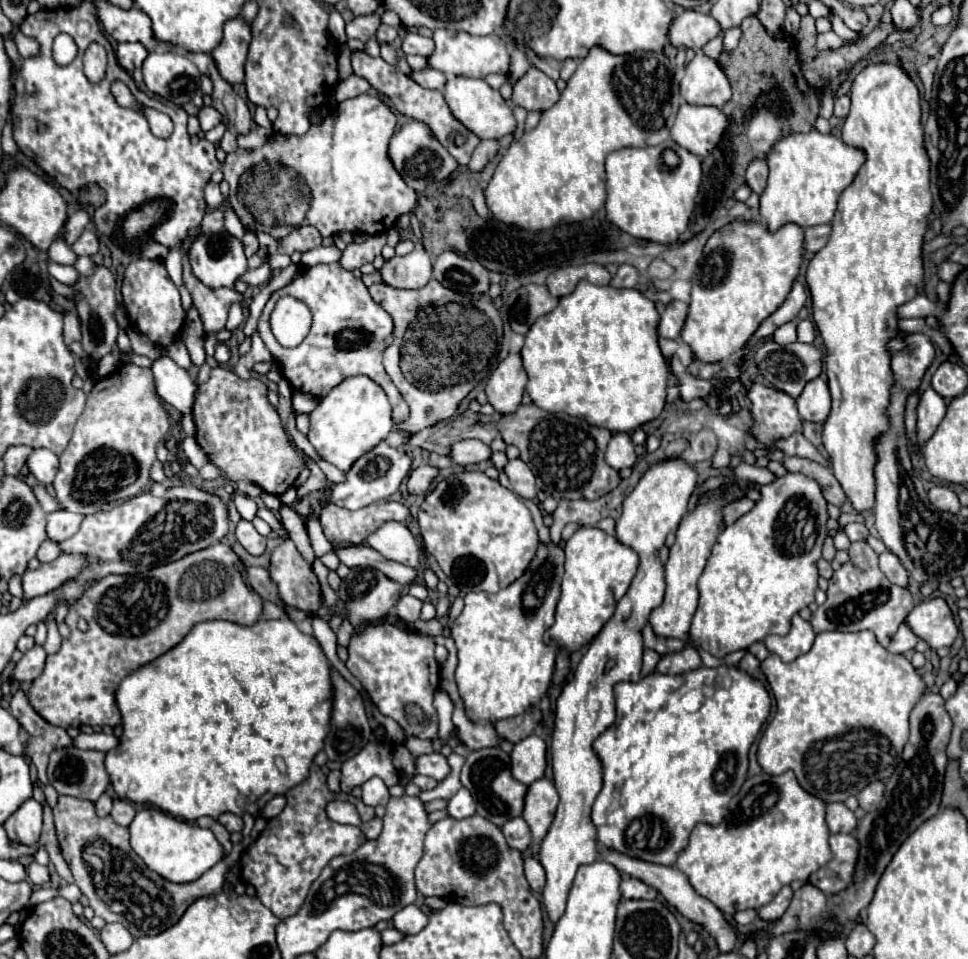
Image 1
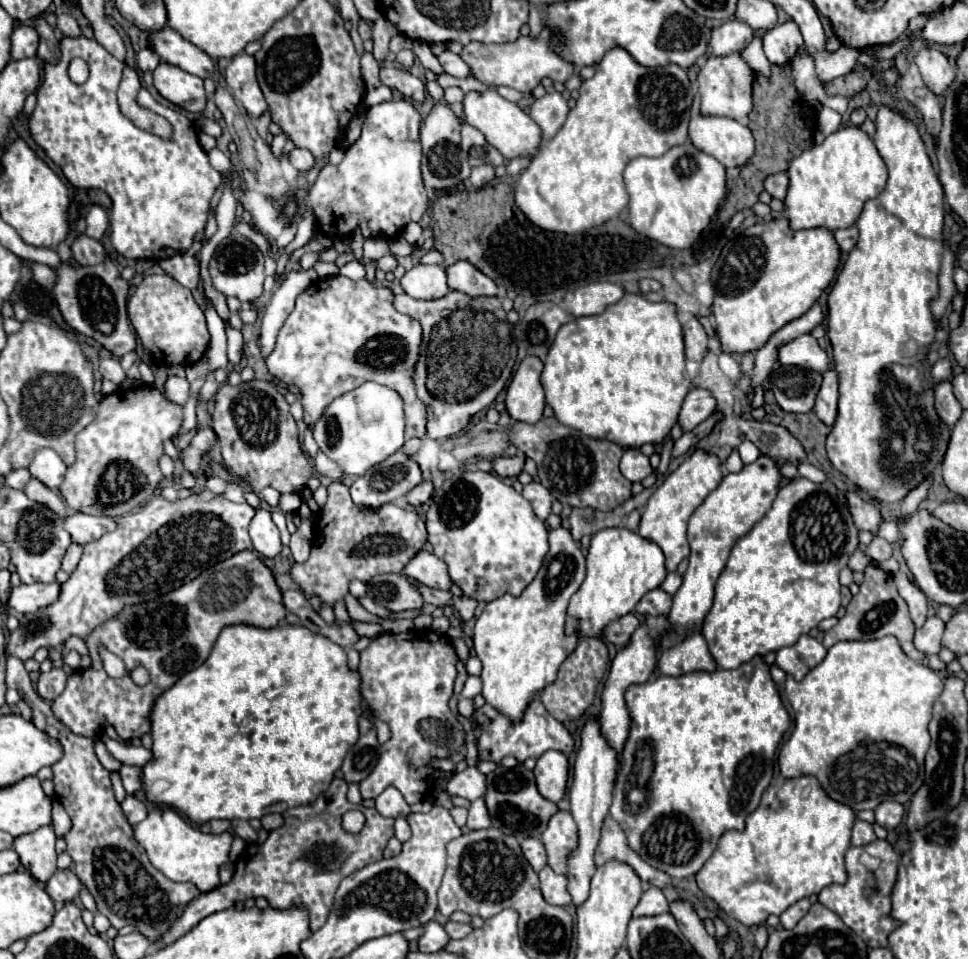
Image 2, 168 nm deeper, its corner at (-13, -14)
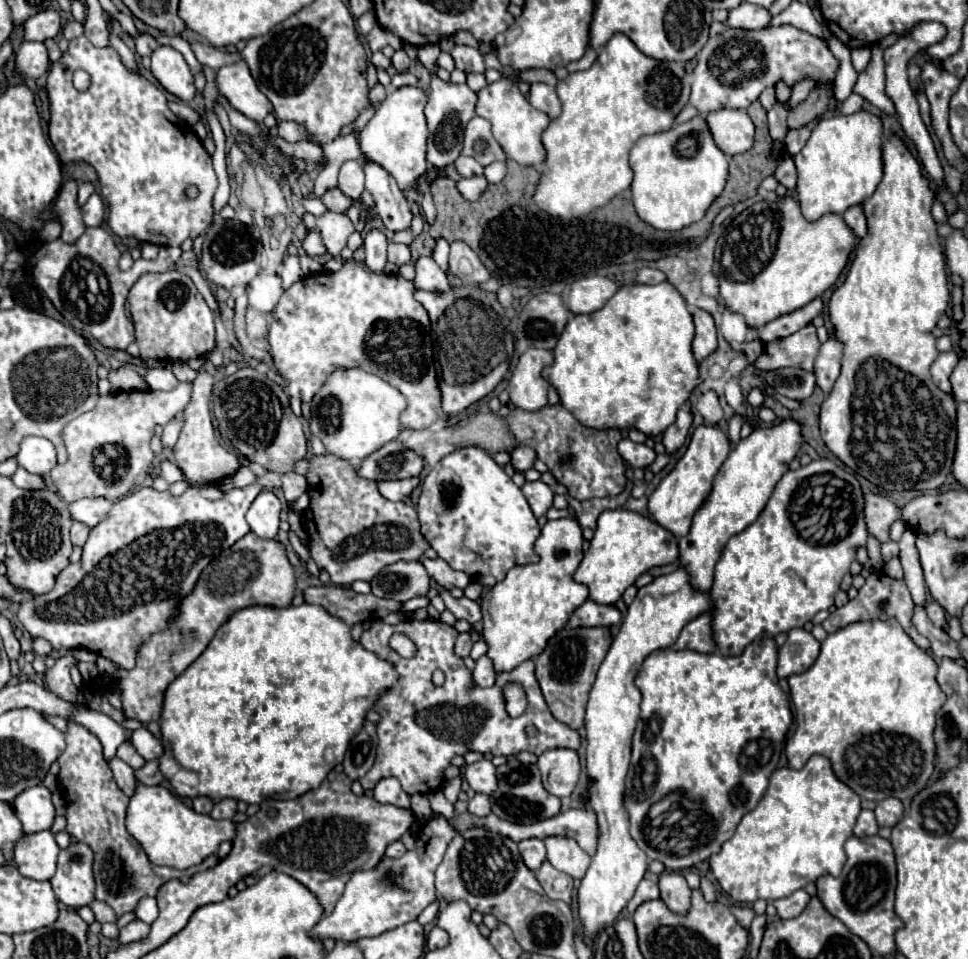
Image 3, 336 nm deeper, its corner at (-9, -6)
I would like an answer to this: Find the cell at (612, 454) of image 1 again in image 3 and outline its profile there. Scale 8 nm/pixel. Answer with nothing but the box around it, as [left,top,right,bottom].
[619,438,655,468]

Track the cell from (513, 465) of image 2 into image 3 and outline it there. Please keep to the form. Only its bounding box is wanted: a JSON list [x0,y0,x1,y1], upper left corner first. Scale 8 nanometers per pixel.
[511,446,535,472]

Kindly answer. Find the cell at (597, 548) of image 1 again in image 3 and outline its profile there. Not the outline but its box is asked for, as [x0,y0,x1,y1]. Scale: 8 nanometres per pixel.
[573,508,679,604]

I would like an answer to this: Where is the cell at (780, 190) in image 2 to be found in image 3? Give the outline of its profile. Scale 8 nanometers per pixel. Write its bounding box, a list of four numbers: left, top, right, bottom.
[773,158,797,190]

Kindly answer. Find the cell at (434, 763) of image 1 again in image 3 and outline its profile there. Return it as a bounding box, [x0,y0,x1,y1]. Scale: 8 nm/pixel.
[465,760,497,794]

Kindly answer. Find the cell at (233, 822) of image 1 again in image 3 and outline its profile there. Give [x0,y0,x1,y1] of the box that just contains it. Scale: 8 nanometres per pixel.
[211,798,237,820]

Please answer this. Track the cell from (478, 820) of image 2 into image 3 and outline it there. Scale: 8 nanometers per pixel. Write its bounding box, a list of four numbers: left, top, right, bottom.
[469,794,491,816]

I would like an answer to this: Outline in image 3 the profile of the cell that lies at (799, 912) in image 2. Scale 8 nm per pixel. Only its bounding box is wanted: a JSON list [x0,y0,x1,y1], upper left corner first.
[773,888,811,918]

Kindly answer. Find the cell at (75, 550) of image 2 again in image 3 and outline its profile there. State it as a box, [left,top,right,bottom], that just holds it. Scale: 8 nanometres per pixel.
[71,520,89,546]

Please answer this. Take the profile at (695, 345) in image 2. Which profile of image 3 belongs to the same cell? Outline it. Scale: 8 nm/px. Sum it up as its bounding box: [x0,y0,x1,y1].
[689,306,717,360]

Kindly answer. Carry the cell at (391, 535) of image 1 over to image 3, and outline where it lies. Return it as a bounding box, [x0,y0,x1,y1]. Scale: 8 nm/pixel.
[421,558,471,590]

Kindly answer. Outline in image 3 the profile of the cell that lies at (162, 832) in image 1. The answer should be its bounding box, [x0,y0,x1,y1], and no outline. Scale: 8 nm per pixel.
[125,782,235,870]

